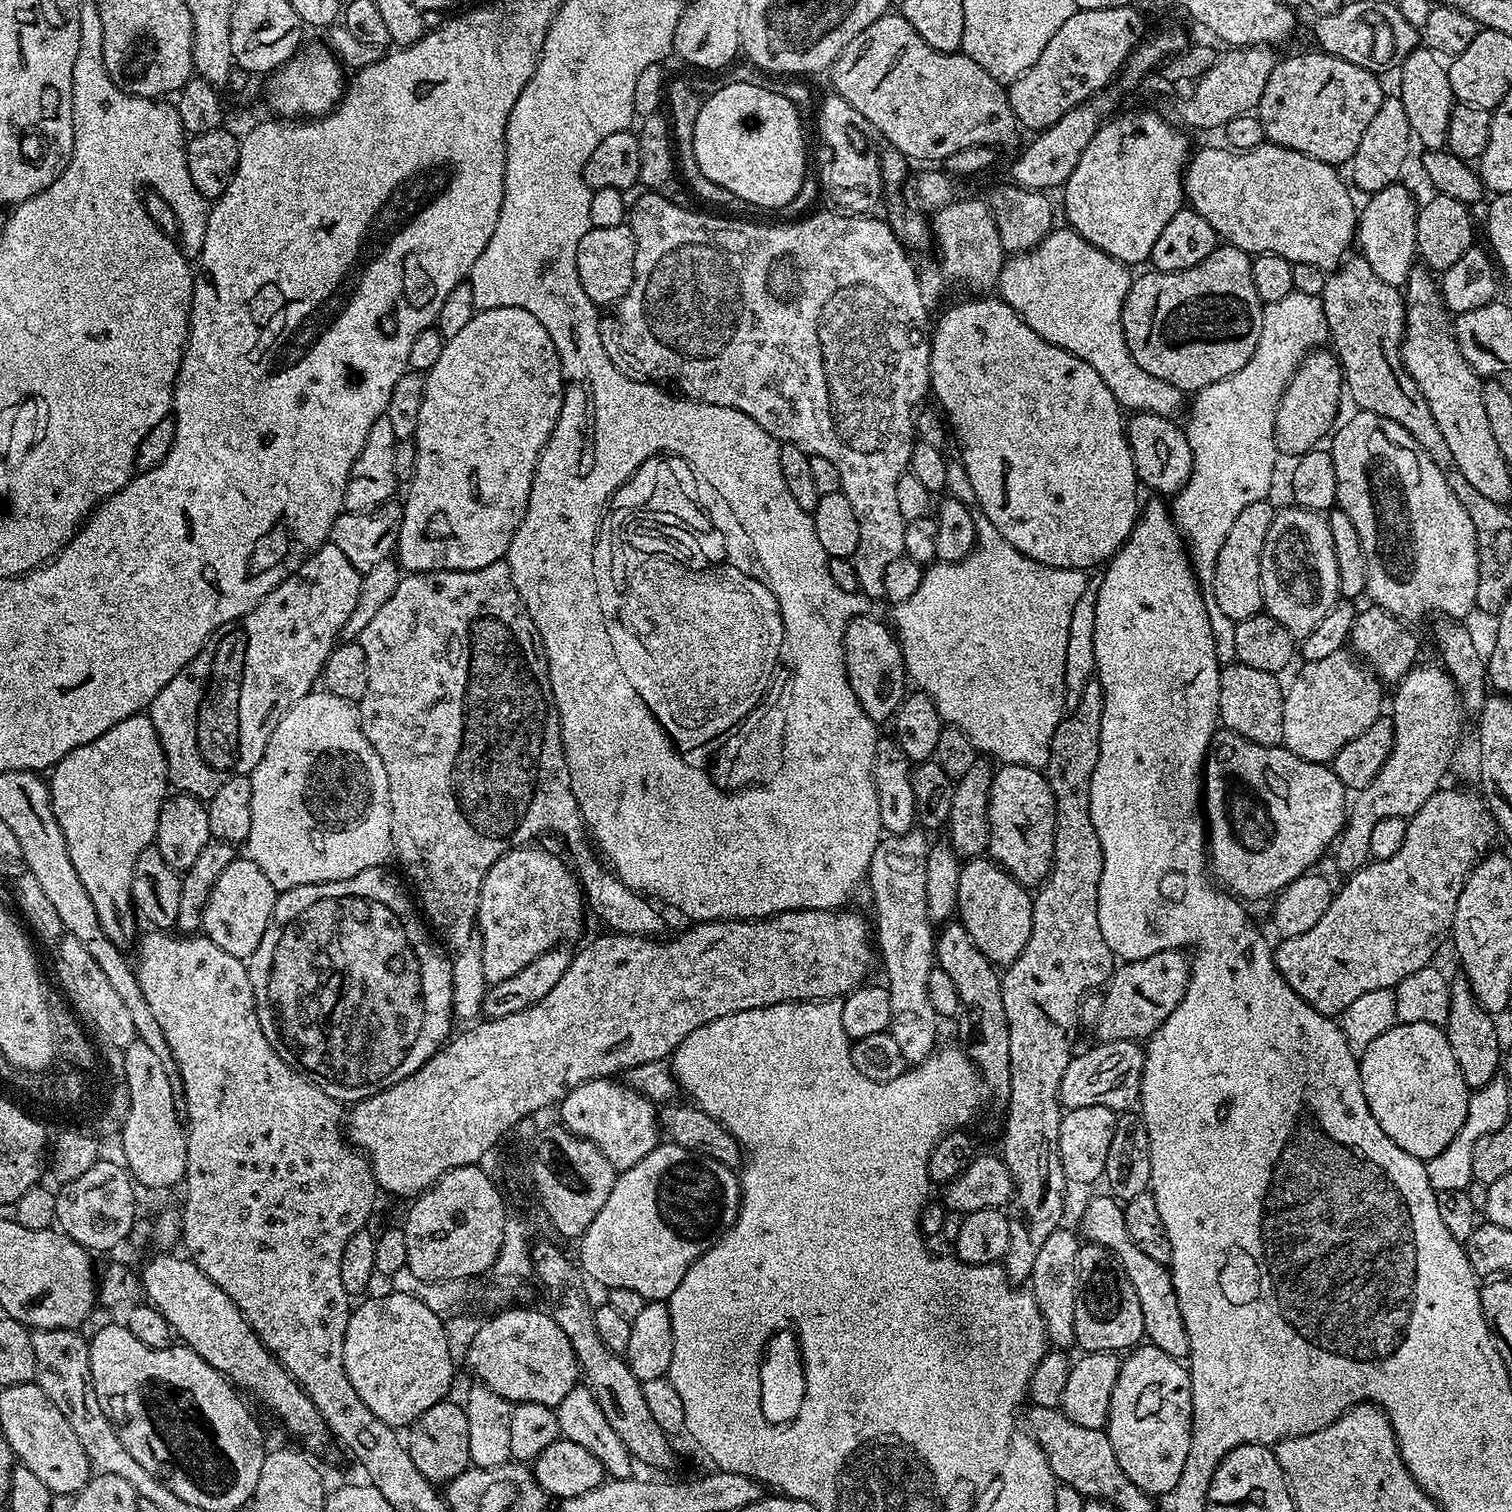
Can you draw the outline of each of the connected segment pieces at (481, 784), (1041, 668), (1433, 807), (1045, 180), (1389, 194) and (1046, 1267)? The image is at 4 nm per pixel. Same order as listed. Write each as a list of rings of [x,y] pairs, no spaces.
[[[499,560],[490,566],[482,566],[482,570],[466,570],[465,572],[442,570],[441,572],[414,572],[401,575],[398,590],[394,590],[394,594],[390,594],[390,598],[378,610],[378,614],[374,614],[374,618],[366,626],[366,630],[362,630],[358,642],[362,646],[362,650],[366,650],[366,666],[368,667],[366,694],[358,702],[360,729],[362,734],[366,734],[370,746],[374,746],[378,758],[382,758],[382,762],[386,766],[386,778],[390,782],[394,860],[404,867],[403,875],[405,877],[408,875],[412,879],[411,887],[414,889],[415,899],[418,904],[418,899],[420,899],[419,907],[422,912],[422,907],[424,907],[423,915],[434,932],[434,927],[436,927],[435,935],[437,937],[440,935],[452,947],[452,950],[459,950],[466,946],[470,942],[472,932],[477,931],[478,928],[476,915],[478,914],[480,891],[490,866],[494,866],[494,862],[498,862],[498,858],[502,858],[502,854],[506,854],[510,849],[523,848],[539,841],[536,839],[543,832],[553,832],[554,835],[561,836],[568,843],[568,848],[572,851],[570,864],[576,873],[576,879],[580,882],[580,887],[584,890],[587,911],[591,915],[593,912],[608,927],[605,929],[626,936],[650,936],[653,938],[659,937],[663,933],[660,931],[664,928],[664,916],[655,908],[657,905],[651,899],[627,888],[615,872],[605,867],[601,857],[597,855],[590,843],[589,833],[586,831],[586,825],[580,814],[580,803],[572,793],[570,770],[562,746],[560,715],[552,697],[544,643],[538,634],[538,626],[534,626],[534,618],[530,618],[530,614],[514,586],[514,578],[510,574],[510,566],[507,562]]]
[[[984,512],[975,513],[974,526],[976,546],[972,553],[958,562],[927,565],[918,590],[914,590],[906,602],[891,609],[891,623],[897,629],[904,628],[905,641],[920,640],[920,656],[928,660],[926,691],[928,697],[936,701],[936,709],[945,725],[962,730],[962,734],[972,740],[977,753],[993,761],[1000,760],[996,762],[1001,765],[1017,764],[1044,770],[1050,762],[1054,730],[1066,715],[1064,670],[1070,614],[1074,614],[1078,598],[1082,598],[1090,586],[1089,573],[1083,568],[1055,568],[1026,558],[1026,554],[1014,550],[1010,542],[994,530]]]
[[[1441,787],[1440,791],[1430,794],[1430,798],[1426,798],[1426,802],[1422,805],[1422,810],[1418,810],[1413,816],[1407,817],[1408,825],[1406,826],[1406,842],[1402,842],[1402,847],[1398,849],[1398,854],[1394,854],[1385,860],[1373,859],[1356,872],[1351,873],[1347,877],[1348,880],[1344,885],[1339,885],[1338,891],[1333,895],[1330,906],[1326,910],[1326,914],[1322,914],[1322,919],[1315,924],[1310,930],[1306,930],[1306,934],[1298,934],[1297,936],[1285,936],[1277,943],[1274,948],[1276,957],[1276,965],[1282,974],[1282,978],[1286,978],[1286,982],[1290,982],[1290,986],[1301,996],[1310,1006],[1314,1006],[1314,1010],[1318,1010],[1318,1014],[1339,1017],[1341,1013],[1356,998],[1367,994],[1370,991],[1386,989],[1395,989],[1404,979],[1410,977],[1415,971],[1422,970],[1424,967],[1431,965],[1436,959],[1436,951],[1440,948],[1440,943],[1449,939],[1452,931],[1452,923],[1454,922],[1454,910],[1458,906],[1458,894],[1462,894],[1464,883],[1468,880],[1469,874],[1476,867],[1485,850],[1493,847],[1492,839],[1498,836],[1498,829],[1493,821],[1491,812],[1488,811],[1488,805],[1484,803],[1483,795],[1477,794],[1475,791],[1463,792],[1460,788]]]
[[[1097,94],[1091,100],[1074,106],[1058,122],[1049,128],[1037,131],[1036,136],[1024,148],[1024,153],[1012,164],[1011,183],[1019,188],[1035,188],[1037,190],[1059,189],[1074,174],[1074,166],[1078,166],[1078,158],[1082,158],[1082,150],[1090,146],[1090,138],[1100,128],[1105,120],[1117,111],[1116,100],[1109,94]]]
[[[1400,182],[1391,184],[1382,190],[1371,193],[1365,199],[1368,201],[1362,204],[1358,212],[1355,239],[1359,255],[1364,256],[1366,262],[1370,262],[1370,270],[1374,270],[1374,274],[1378,274],[1378,278],[1382,278],[1382,282],[1390,282],[1390,286],[1399,289],[1403,289],[1407,285],[1414,271],[1412,263],[1417,263],[1418,260],[1416,254],[1416,214],[1418,211],[1418,200],[1415,200],[1402,185],[1403,183]]]
[[[1061,1226],[1054,1230],[1054,1234],[1050,1234],[1050,1238],[1046,1238],[1046,1243],[1042,1245],[1042,1250],[1034,1262],[1030,1281],[1030,1294],[1036,1299],[1036,1305],[1044,1319],[1049,1345],[1056,1350],[1068,1350],[1068,1347],[1076,1344],[1074,1334],[1074,1306],[1078,1290],[1076,1267],[1082,1240],[1075,1231],[1073,1232],[1068,1229],[1068,1226]]]

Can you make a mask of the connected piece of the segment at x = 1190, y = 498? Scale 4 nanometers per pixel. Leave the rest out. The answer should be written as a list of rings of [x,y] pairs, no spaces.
[[[1286,294],[1286,298],[1281,298],[1279,302],[1270,302],[1264,306],[1262,334],[1258,334],[1258,346],[1250,362],[1246,362],[1242,370],[1200,389],[1191,397],[1190,407],[1186,412],[1186,431],[1192,451],[1192,473],[1184,489],[1176,493],[1171,501],[1170,511],[1176,527],[1186,541],[1192,571],[1196,573],[1201,585],[1211,585],[1214,562],[1218,562],[1218,554],[1222,551],[1222,545],[1230,535],[1238,514],[1242,514],[1242,510],[1246,510],[1246,506],[1253,502],[1269,499],[1268,491],[1272,488],[1272,475],[1276,472],[1276,460],[1278,461],[1274,442],[1274,418],[1278,402],[1304,357],[1319,349],[1323,345],[1320,343],[1323,340],[1325,343],[1328,339],[1328,323],[1324,303],[1320,298],[1314,294]]]

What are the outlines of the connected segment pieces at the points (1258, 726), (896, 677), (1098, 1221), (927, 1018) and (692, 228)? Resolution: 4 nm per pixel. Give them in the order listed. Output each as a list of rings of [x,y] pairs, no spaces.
[[[1242,663],[1225,665],[1219,676],[1221,725],[1258,745],[1279,745],[1283,741],[1282,715],[1285,689],[1272,672],[1251,669]]]
[[[871,614],[853,616],[844,631],[844,669],[848,675],[848,685],[850,690],[854,690],[860,708],[866,710],[868,717],[877,722],[891,721],[906,695],[901,641],[897,633],[887,623],[885,624],[875,620]]]
[[[1111,1194],[1103,1195],[1094,1197],[1085,1206],[1079,1231],[1085,1241],[1110,1249],[1118,1258],[1122,1270],[1126,1270],[1134,1286],[1134,1294],[1138,1294],[1138,1302],[1142,1302],[1142,1326],[1147,1343],[1158,1346],[1158,1350],[1183,1361],[1190,1350],[1190,1338],[1186,1335],[1186,1322],[1182,1322],[1182,1310],[1178,1310],[1178,1294],[1174,1294],[1172,1273],[1165,1265],[1154,1262],[1154,1258],[1142,1254],[1142,1250],[1138,1250],[1134,1242],[1130,1242],[1121,1201]]]
[[[920,830],[897,836],[885,835],[870,858],[866,877],[872,887],[872,902],[876,906],[874,944],[878,956],[884,959],[888,975],[886,988],[886,1028],[891,1032],[902,1058],[915,1066],[932,1055],[938,1047],[936,1023],[938,1017],[932,1005],[928,979],[936,964],[934,925],[926,910],[926,858],[930,840]]]
[[[648,190],[643,194],[645,196],[638,197],[636,204],[634,200],[630,208],[630,227],[634,234],[634,242],[636,243],[636,249],[634,250],[634,282],[630,286],[628,295],[616,301],[614,305],[616,317],[609,324],[607,321],[603,325],[602,335],[606,354],[612,359],[617,370],[622,374],[626,374],[632,380],[643,380],[647,383],[657,385],[683,399],[694,400],[698,404],[713,404],[714,406],[733,408],[750,418],[754,418],[754,422],[758,422],[758,426],[762,426],[762,430],[766,434],[770,434],[774,439],[779,440],[781,444],[798,446],[802,451],[808,453],[809,456],[830,458],[830,462],[834,462],[834,466],[838,466],[840,491],[844,493],[846,498],[850,498],[850,506],[854,506],[854,518],[858,518],[858,550],[855,556],[851,557],[851,561],[854,570],[858,574],[858,582],[860,583],[859,591],[863,592],[869,601],[876,599],[879,601],[884,594],[886,566],[890,566],[890,562],[894,562],[894,558],[904,555],[904,526],[906,522],[898,510],[898,478],[902,478],[902,474],[908,471],[908,463],[910,462],[910,454],[912,453],[914,443],[914,417],[921,407],[919,404],[923,402],[924,395],[926,397],[929,395],[932,382],[930,378],[930,354],[932,353],[930,309],[924,304],[924,299],[922,298],[922,280],[916,277],[916,268],[912,265],[910,258],[912,256],[910,255],[909,249],[900,243],[899,238],[892,231],[891,223],[887,219],[875,220],[877,217],[872,214],[845,214],[839,210],[831,210],[832,212],[816,212],[813,216],[808,216],[805,220],[798,221],[797,224],[751,224],[748,220],[736,220],[740,218],[729,218],[724,214],[711,216],[708,212],[696,212],[697,210],[693,210],[692,208],[683,208],[667,200],[663,191],[660,190]]]

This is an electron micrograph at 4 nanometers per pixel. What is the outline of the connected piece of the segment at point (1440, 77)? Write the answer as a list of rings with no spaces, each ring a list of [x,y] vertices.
[[[1418,46],[1406,57],[1404,63],[1399,65],[1400,89],[1398,95],[1402,106],[1406,106],[1406,118],[1410,118],[1410,130],[1415,143],[1421,144],[1424,150],[1440,150],[1448,143],[1448,131],[1450,130],[1450,114],[1454,107],[1454,97],[1450,90],[1450,78],[1445,61],[1430,48]]]

